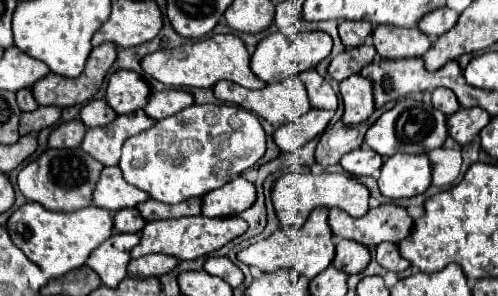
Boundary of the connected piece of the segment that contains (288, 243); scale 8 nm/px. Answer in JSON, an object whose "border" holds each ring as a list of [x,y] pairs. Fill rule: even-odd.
{"border":[[[314,209],[308,215],[308,221],[300,229],[290,229],[282,227],[274,231],[270,237],[252,243],[250,247],[242,249],[238,253],[238,261],[246,265],[254,265],[262,271],[276,271],[280,267],[290,267],[296,269],[300,275],[314,279],[320,271],[324,271],[328,265],[332,265],[334,259],[334,241],[332,241],[332,231],[328,225],[328,209]]]}

